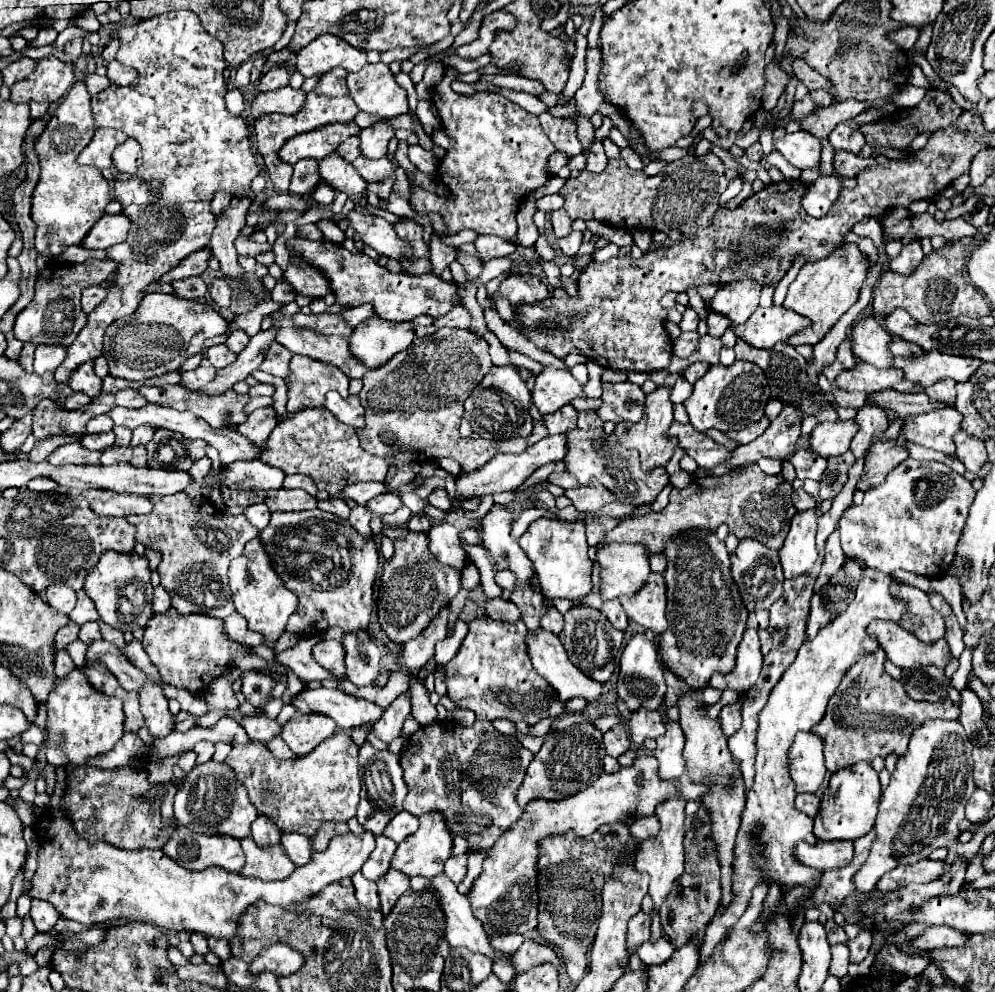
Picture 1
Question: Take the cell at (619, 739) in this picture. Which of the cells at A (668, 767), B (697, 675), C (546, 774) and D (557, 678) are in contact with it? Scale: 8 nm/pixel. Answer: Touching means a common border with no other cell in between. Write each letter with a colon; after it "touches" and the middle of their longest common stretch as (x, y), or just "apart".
A: apart
B: apart
C: touches (603, 744)
D: apart

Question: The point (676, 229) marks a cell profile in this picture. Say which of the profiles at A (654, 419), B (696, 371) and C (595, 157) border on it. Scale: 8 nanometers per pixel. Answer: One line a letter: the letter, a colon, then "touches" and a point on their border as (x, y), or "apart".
A: apart
B: apart
C: touches (598, 172)

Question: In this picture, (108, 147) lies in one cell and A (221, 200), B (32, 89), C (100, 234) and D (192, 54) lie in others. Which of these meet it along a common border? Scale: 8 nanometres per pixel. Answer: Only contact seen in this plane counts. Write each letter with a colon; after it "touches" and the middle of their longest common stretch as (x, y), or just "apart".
A: apart
B: apart
C: apart
D: touches (116, 128)

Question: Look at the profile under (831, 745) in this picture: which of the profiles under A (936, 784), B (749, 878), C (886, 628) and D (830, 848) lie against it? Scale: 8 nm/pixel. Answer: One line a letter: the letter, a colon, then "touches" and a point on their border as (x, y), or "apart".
A: touches (920, 725)
B: touches (839, 684)
C: touches (884, 653)
D: apart

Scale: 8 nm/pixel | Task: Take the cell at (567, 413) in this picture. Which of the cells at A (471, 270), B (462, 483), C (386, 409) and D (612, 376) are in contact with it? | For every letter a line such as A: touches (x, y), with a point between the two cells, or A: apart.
A: apart
B: touches (556, 434)
C: touches (546, 426)
D: apart

